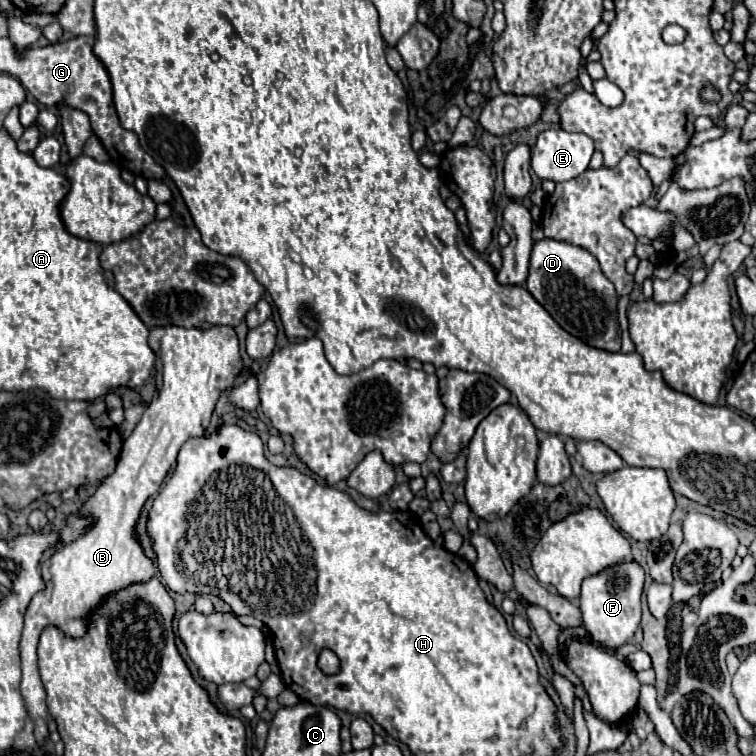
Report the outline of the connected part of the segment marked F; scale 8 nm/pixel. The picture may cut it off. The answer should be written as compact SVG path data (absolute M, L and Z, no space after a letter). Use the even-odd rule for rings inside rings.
M638 561L620 563L582 581L580 611L584 615L584 627L594 641L614 649L634 637L640 625L640 595L644 585L644 569Z

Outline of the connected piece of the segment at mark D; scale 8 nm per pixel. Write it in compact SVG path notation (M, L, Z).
M548 237L536 241L530 255L530 275L526 287L562 329L592 347L620 351L620 329L616 313L618 295L612 281L604 277L596 257L592 257L588 249Z

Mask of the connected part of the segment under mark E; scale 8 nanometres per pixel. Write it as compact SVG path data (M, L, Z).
M564 129L542 131L532 149L532 171L540 179L568 181L588 169L594 143L584 133Z

